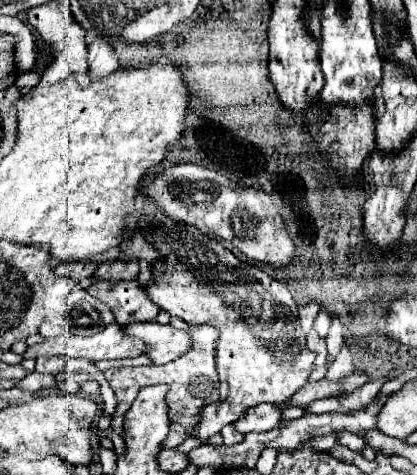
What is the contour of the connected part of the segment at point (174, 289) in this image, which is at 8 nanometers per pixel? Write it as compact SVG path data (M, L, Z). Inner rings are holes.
M171 222L161 224L161 228L151 228L151 244L161 252L161 256L153 262L151 278L145 284L147 296L171 316L179 316L189 324L211 324L219 330L215 362L221 382L221 394L215 404L201 408L199 422L191 430L193 438L207 442L213 434L219 434L223 426L243 416L243 410L259 402L281 404L289 400L295 390L307 384L307 378L313 370L315 354L305 344L305 334L301 332L297 316L299 306L285 284L271 284L271 278L267 278L267 272L263 272L265 268L245 262L233 264L233 256L217 254L217 250L205 248L205 244L201 242L201 230L191 224Z

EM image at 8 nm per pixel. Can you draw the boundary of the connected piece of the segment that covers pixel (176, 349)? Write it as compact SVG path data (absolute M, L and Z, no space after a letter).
M141 322L141 324L129 324L123 330L127 336L137 338L149 346L147 356L153 360L153 364L171 362L183 356L191 346L187 332L175 330L171 324Z

